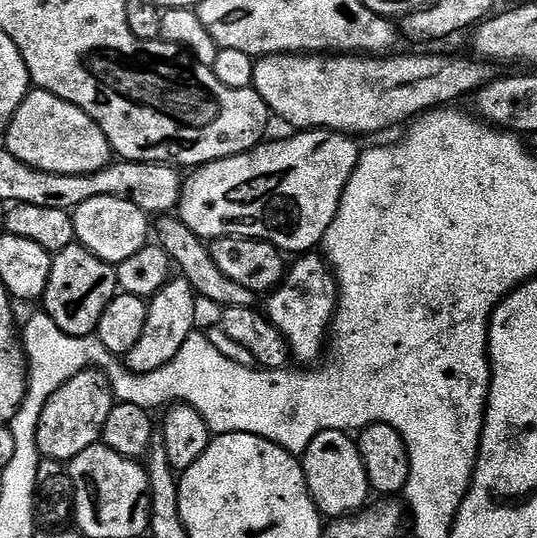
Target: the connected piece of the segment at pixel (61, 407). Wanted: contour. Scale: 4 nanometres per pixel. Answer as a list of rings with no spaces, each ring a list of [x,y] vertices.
[[[91,368],[72,376],[62,383],[49,400],[39,418],[38,450],[43,459],[54,459],[58,463],[69,463],[84,448],[95,445],[102,433],[102,426],[115,405],[106,375]]]

